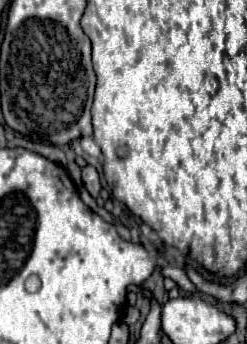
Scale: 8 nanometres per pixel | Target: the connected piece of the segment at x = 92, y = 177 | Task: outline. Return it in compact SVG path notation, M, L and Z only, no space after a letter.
M86 166L86 168L82 170L82 180L84 180L86 190L88 190L94 198L98 198L98 194L100 194L100 178L98 178L98 172L96 172L94 166Z

